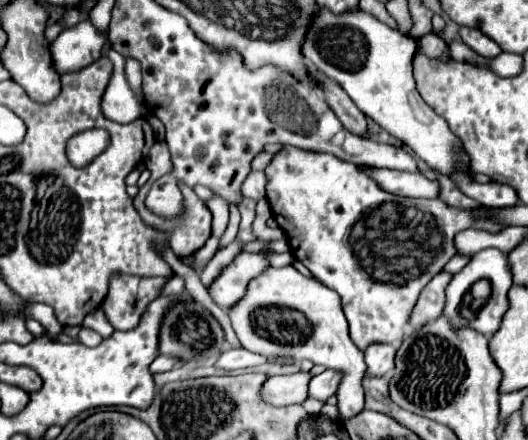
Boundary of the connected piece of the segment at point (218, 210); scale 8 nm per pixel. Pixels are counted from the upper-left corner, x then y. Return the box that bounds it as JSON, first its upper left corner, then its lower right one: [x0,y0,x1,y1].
[206,196,230,236]

